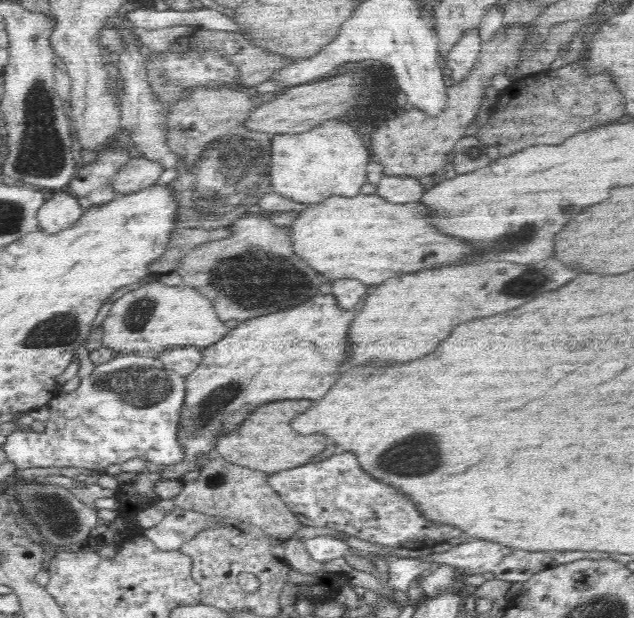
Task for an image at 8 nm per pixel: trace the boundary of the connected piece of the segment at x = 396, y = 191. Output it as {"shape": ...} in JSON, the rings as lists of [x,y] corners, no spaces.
{"shape":[[[384,175],[377,185],[377,196],[392,204],[408,204],[418,202],[422,192],[426,191],[418,178],[409,176]]]}

